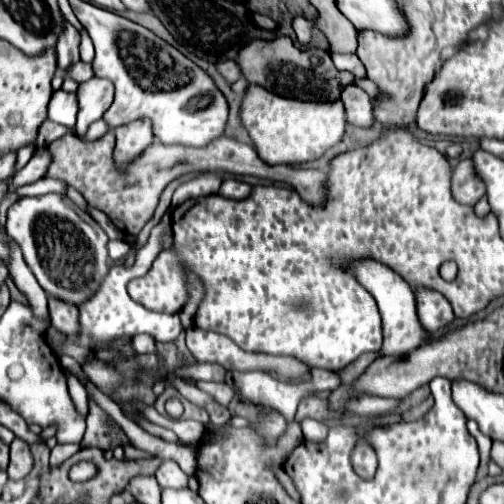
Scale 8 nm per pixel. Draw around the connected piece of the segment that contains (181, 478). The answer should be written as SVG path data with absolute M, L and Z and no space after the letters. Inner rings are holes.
M162 462L156 480L162 488L188 488L188 476L176 466L176 462Z

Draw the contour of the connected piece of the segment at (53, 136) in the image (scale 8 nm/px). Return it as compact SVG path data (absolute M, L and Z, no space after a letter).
M46 120L46 122L40 126L36 146L48 146L52 140L58 140L58 138L60 138L60 136L64 136L66 132L68 132L68 128L66 128L66 126Z

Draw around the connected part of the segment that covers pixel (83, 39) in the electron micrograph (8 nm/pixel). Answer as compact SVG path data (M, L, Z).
M82 28L82 30L80 30L80 60L82 60L82 62L90 62L92 58L94 58L94 46L92 46L90 36L88 36L86 30Z

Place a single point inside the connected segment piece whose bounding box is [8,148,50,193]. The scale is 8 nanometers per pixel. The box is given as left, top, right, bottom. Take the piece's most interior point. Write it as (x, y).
(36, 168)

